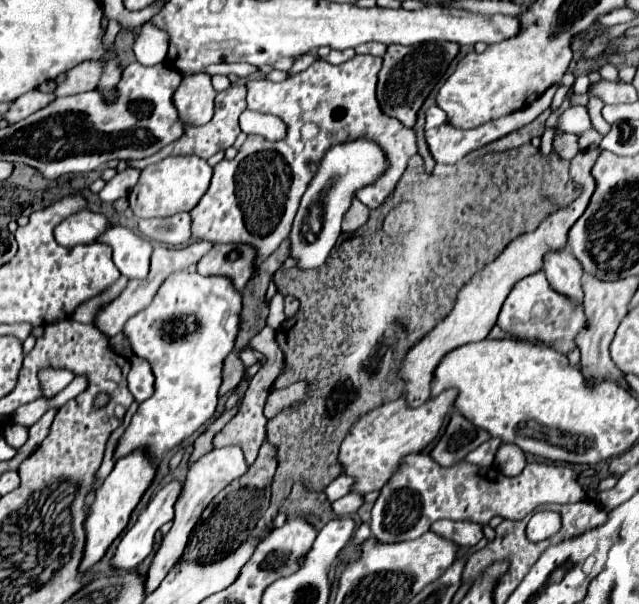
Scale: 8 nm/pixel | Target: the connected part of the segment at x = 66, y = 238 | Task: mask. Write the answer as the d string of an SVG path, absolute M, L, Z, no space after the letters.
M81 211L55 227L55 239L63 247L87 245L87 243L95 243L97 237L103 235L109 227L111 223L103 213Z

